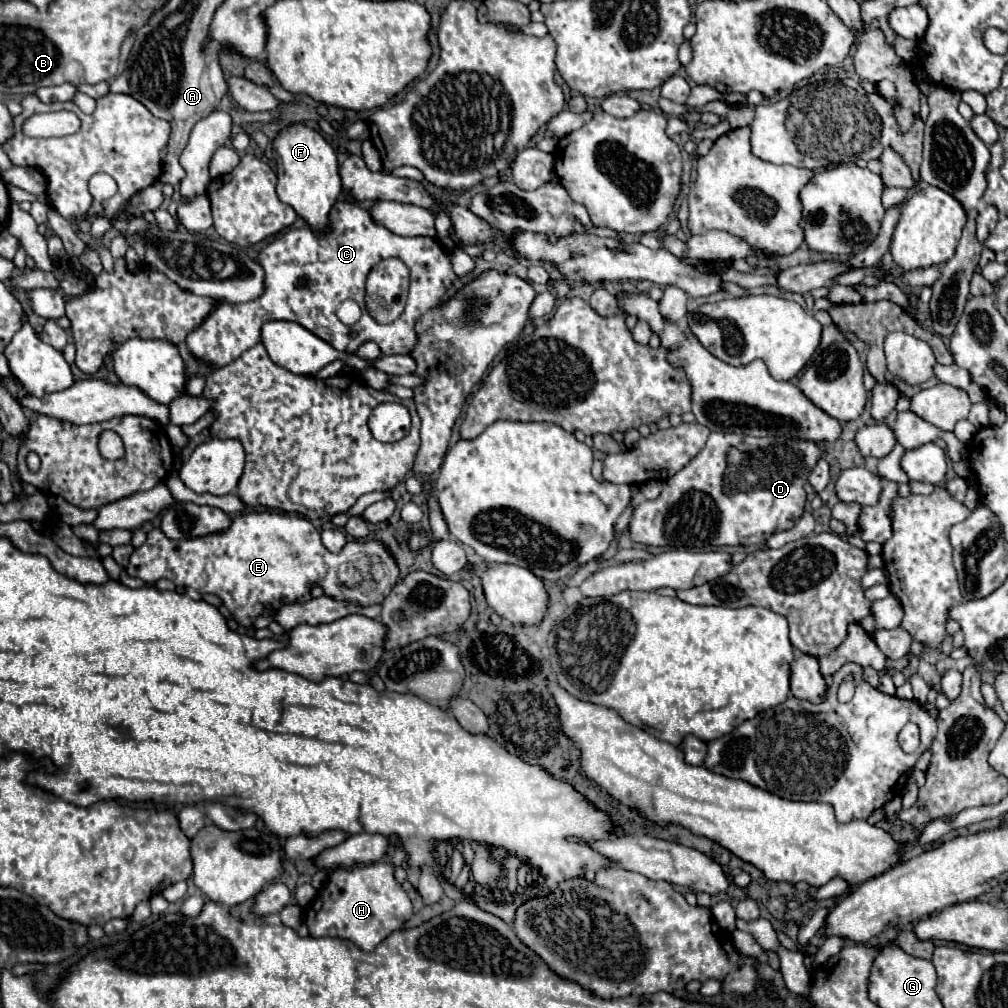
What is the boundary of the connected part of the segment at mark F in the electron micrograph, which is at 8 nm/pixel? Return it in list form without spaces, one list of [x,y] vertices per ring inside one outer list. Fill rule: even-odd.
[[[294,123],[272,139],[272,153],[276,161],[280,201],[288,203],[314,231],[324,231],[328,223],[328,211],[342,191],[336,151],[316,129]]]

